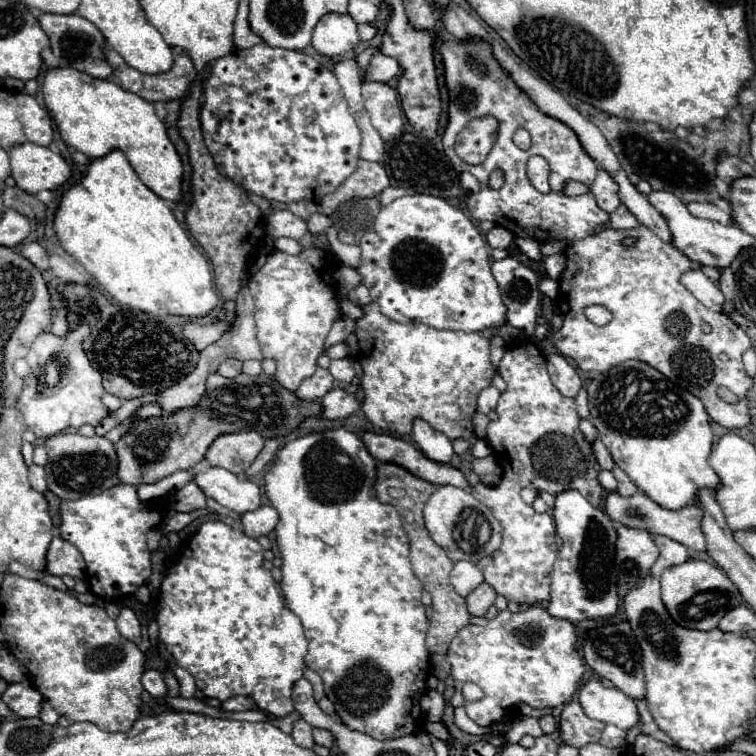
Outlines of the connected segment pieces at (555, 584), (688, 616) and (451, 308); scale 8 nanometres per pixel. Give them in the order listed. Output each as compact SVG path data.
M565 490L555 496L553 518L563 546L553 570L551 600L547 612L569 622L613 616L619 602L617 580L613 576L613 552L617 540L613 522L601 506L593 506L577 490Z
M687 560L679 566L667 568L661 576L661 598L667 612L675 618L677 610L677 624L691 630L713 630L721 616L741 604L741 594L737 586L715 566L703 560Z
M415 194L415 196L403 196L403 198L397 198L393 200L391 204L383 206L375 218L375 224L373 228L361 238L361 264L357 268L357 272L361 274L361 282L369 288L371 292L371 298L379 304L381 312L385 316L389 316L391 320L395 322L401 322L401 324L409 324L409 326L417 326L417 324L427 324L431 328L439 328L439 330L463 330L463 332L481 332L483 328L489 328L489 326L501 326L505 322L505 316L507 316L507 308L503 306L501 302L501 294L499 294L499 286L491 274L491 258L489 258L489 244L485 240L483 234L479 234L479 228L477 224L461 210L449 206L443 198L437 198L437 196L429 196L429 194Z

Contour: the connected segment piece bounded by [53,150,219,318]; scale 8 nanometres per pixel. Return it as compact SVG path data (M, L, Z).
M111 150L101 158L89 160L83 178L61 194L53 228L65 252L71 254L117 304L147 314L177 314L189 318L205 316L219 306L217 292L211 286L213 274L209 270L209 262L187 238L165 200L161 200L137 178L121 150Z

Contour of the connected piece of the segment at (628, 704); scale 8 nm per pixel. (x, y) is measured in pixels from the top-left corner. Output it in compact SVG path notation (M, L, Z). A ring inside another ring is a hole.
M599 678L583 682L577 692L577 700L589 718L611 722L623 730L633 728L639 720L639 712L633 698L625 696L617 688L605 688Z

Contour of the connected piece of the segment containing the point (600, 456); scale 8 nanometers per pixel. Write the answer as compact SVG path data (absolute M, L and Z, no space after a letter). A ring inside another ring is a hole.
M599 438L593 442L593 454L595 454L595 458L597 458L597 462L599 462L601 468L605 468L605 470L613 468L613 458L611 458L609 450L605 448L605 444Z

